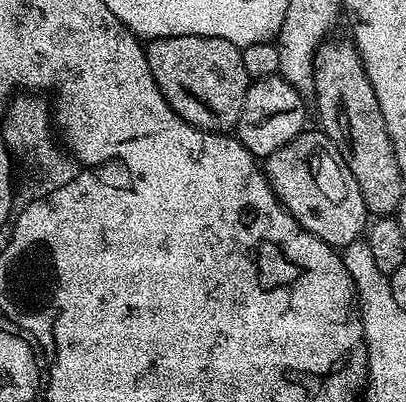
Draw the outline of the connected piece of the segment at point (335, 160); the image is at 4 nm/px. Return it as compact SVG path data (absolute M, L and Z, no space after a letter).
M321 131L314 132L298 133L289 143L285 143L285 147L273 151L265 158L267 181L291 218L305 227L305 231L317 235L317 239L332 247L346 247L360 240L368 228L367 204L361 195L361 187L357 187L357 179L353 179L353 171L345 167L345 159L341 159L341 151L337 151L337 143L333 143L333 139Z

